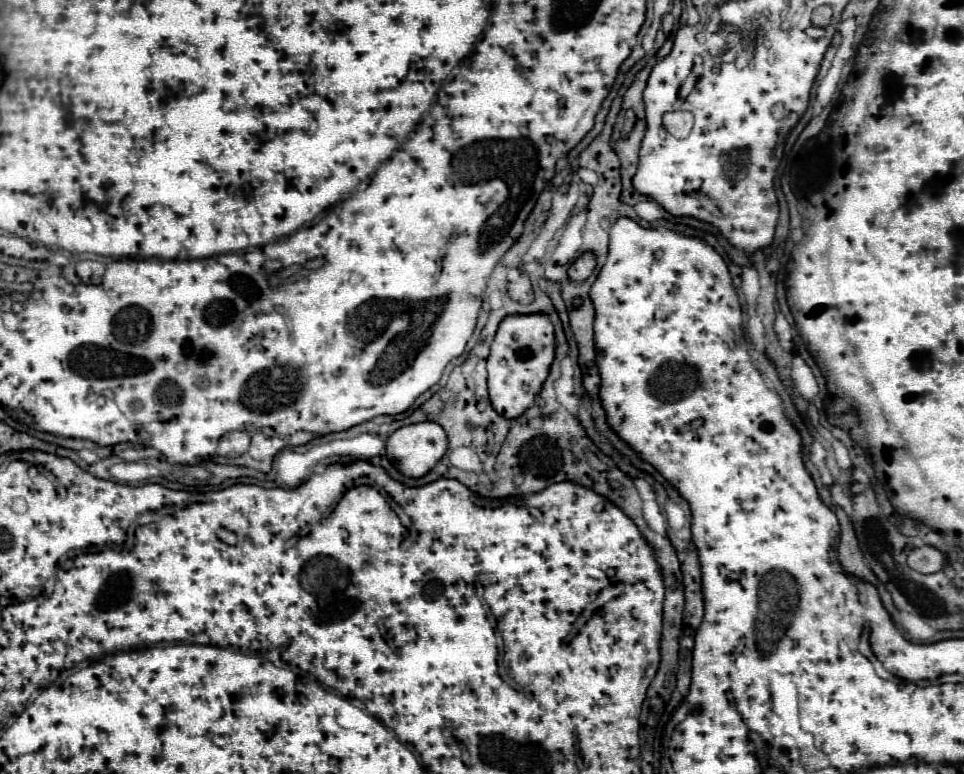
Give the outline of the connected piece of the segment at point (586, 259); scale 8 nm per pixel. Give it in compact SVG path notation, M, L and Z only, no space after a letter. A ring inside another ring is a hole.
M587 252L587 254L583 254L581 258L577 258L571 264L571 268L569 268L569 280L583 282L583 280L587 280L591 276L593 268L595 268L595 256L591 252Z

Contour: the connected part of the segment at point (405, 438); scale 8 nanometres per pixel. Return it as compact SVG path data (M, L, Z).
M419 422L395 430L387 440L389 462L409 478L425 476L445 454L447 434L435 422Z

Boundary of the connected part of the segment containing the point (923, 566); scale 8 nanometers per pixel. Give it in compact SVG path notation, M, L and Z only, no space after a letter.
M921 546L909 552L909 560L907 560L909 568L921 572L921 574L931 574L931 572L939 572L945 564L945 556L943 552L939 552L933 546Z

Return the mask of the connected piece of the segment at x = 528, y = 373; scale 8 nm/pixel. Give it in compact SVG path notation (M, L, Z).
M545 314L507 316L501 322L487 360L489 398L493 408L501 416L517 418L533 404L537 392L541 390L549 374L549 366L555 356L553 350L555 350L555 334Z

